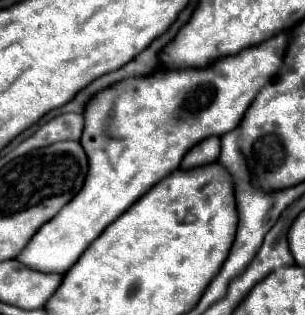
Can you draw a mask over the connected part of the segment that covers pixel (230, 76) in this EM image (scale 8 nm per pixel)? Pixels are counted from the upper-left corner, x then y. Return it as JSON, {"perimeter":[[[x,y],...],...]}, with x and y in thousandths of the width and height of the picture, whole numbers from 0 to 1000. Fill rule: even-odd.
{"perimeter":[[[921,98],[849,143],[803,149],[777,175],[705,187],[679,213],[534,213],[502,225],[495,238],[423,244],[311,295],[285,321],[272,352],[279,410],[266,460],[292,492],[292,556],[279,568],[279,594],[154,714],[141,714],[134,733],[108,746],[108,759],[95,765],[82,797],[69,797],[56,829],[141,867],[213,867],[220,854],[233,854],[266,816],[266,803],[344,733],[351,714],[364,714],[397,676],[410,676],[508,581],[541,568],[541,556],[587,537],[600,492],[633,460],[692,429],[725,435],[784,397],[836,302],[856,289],[856,276],[889,263],[908,225],[921,219],[941,130],[948,98]]]}

